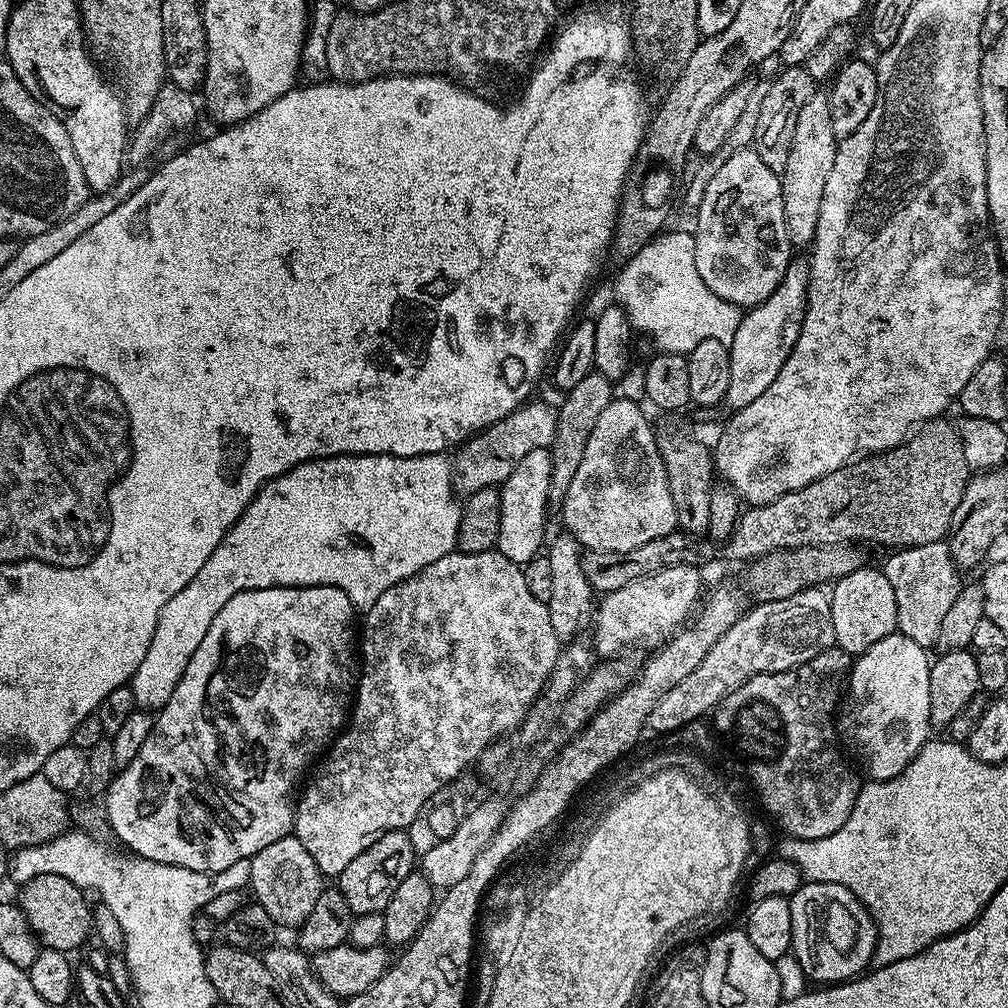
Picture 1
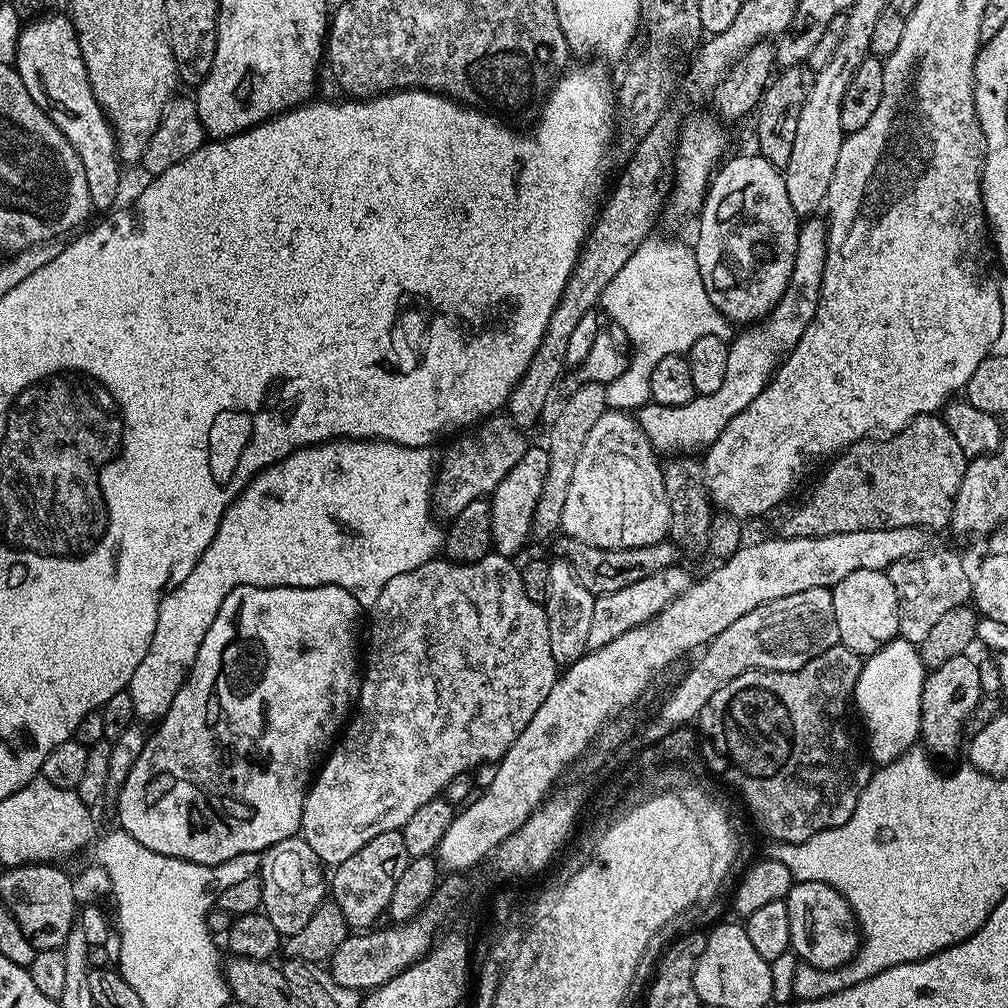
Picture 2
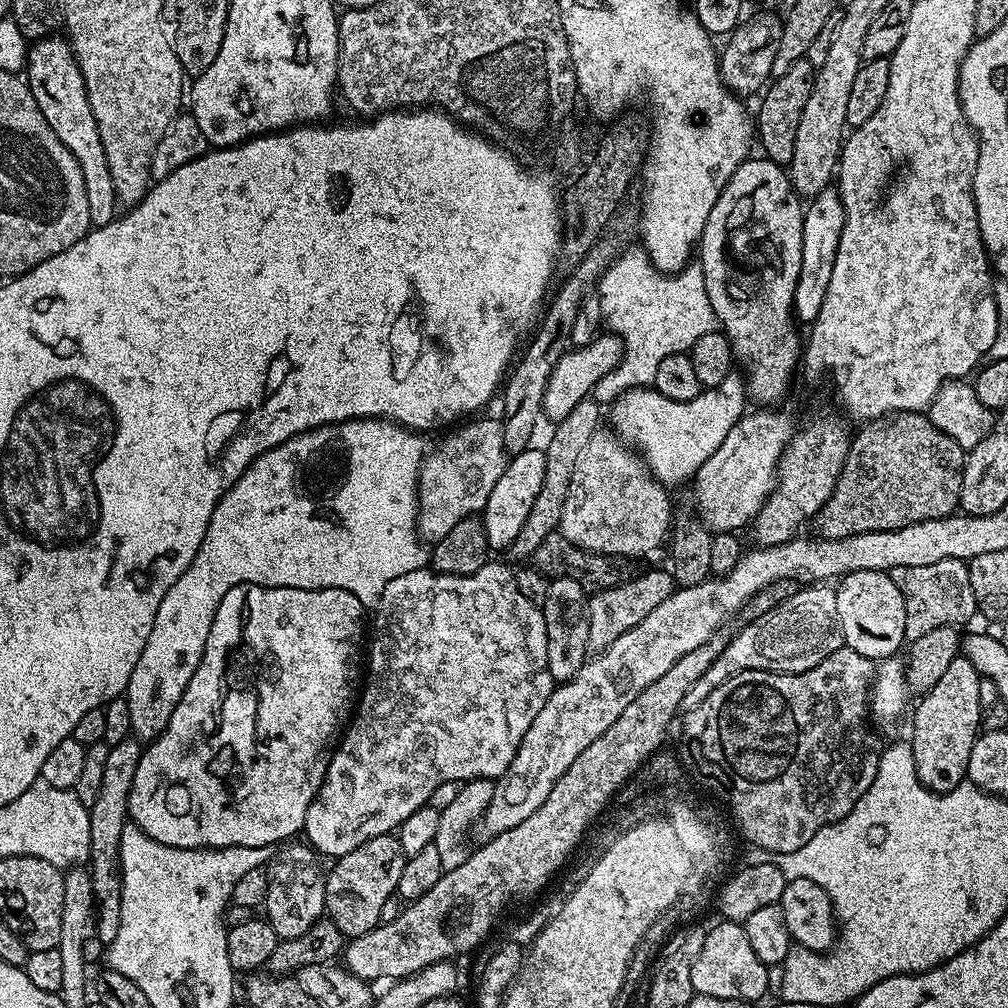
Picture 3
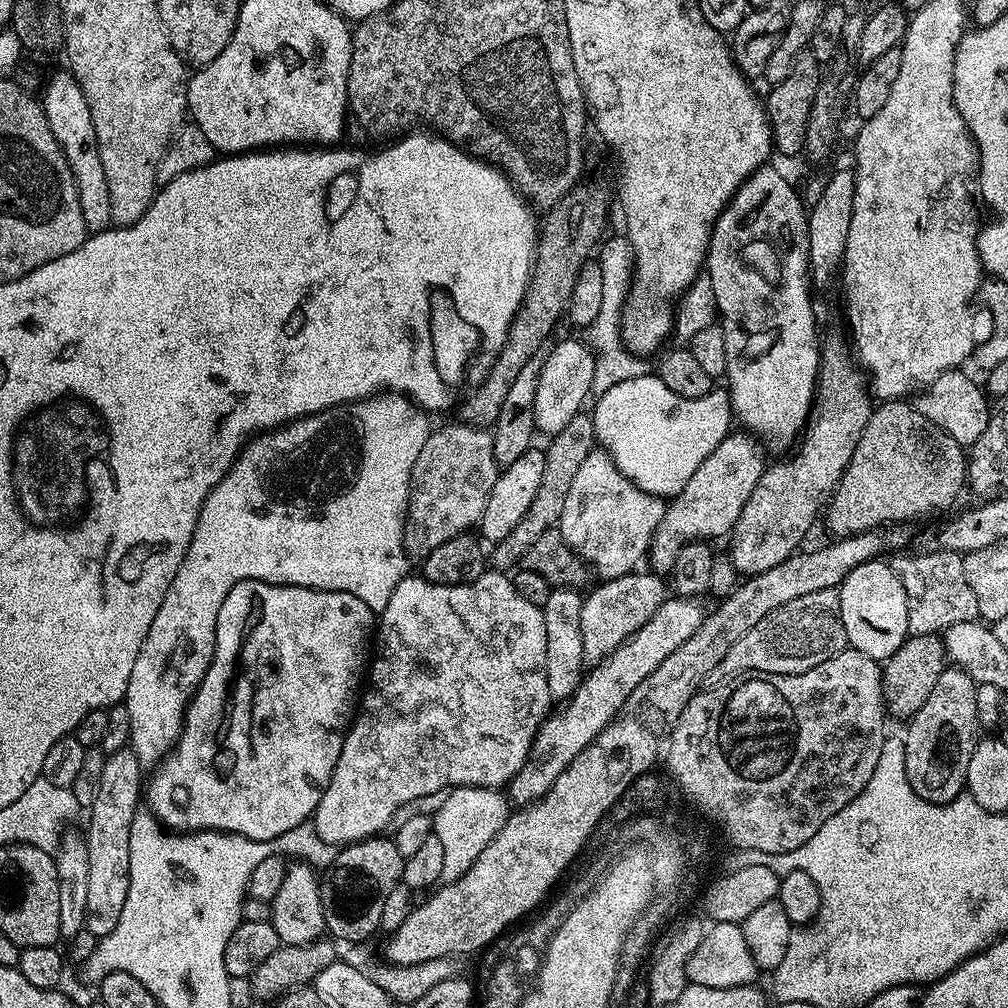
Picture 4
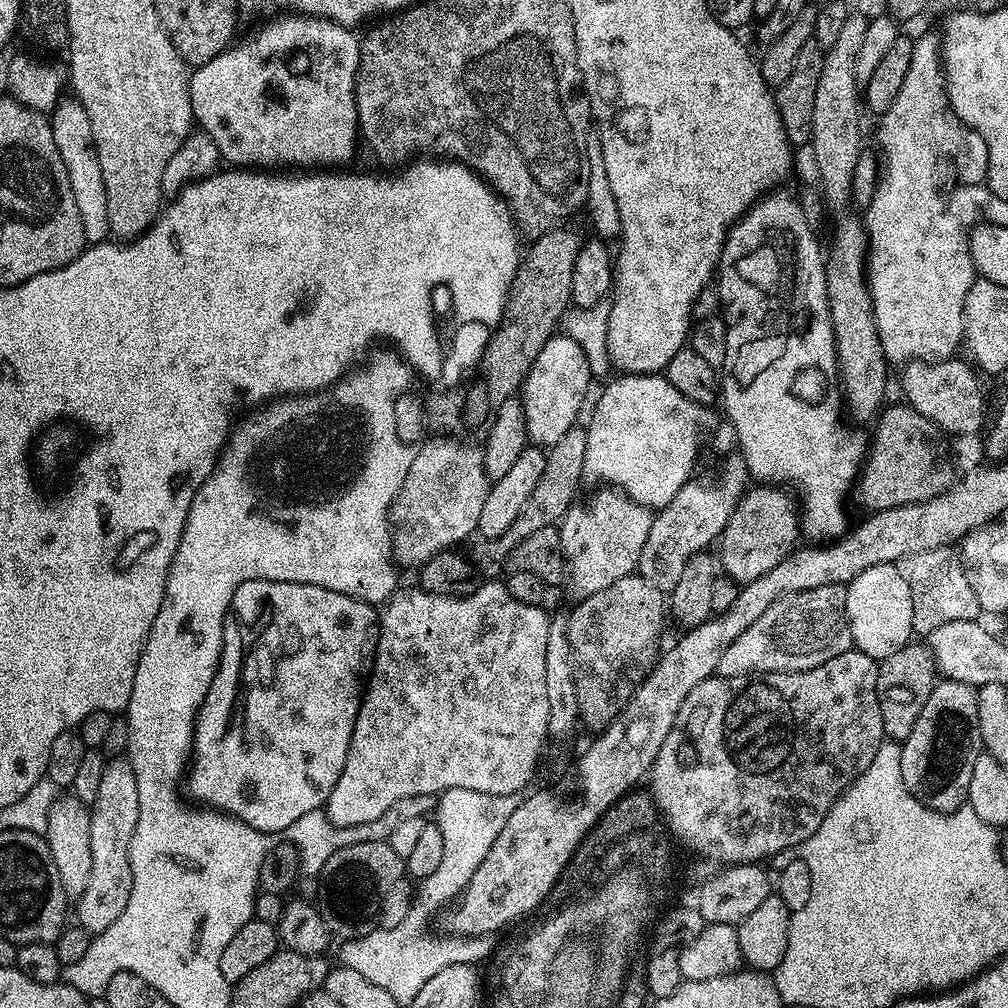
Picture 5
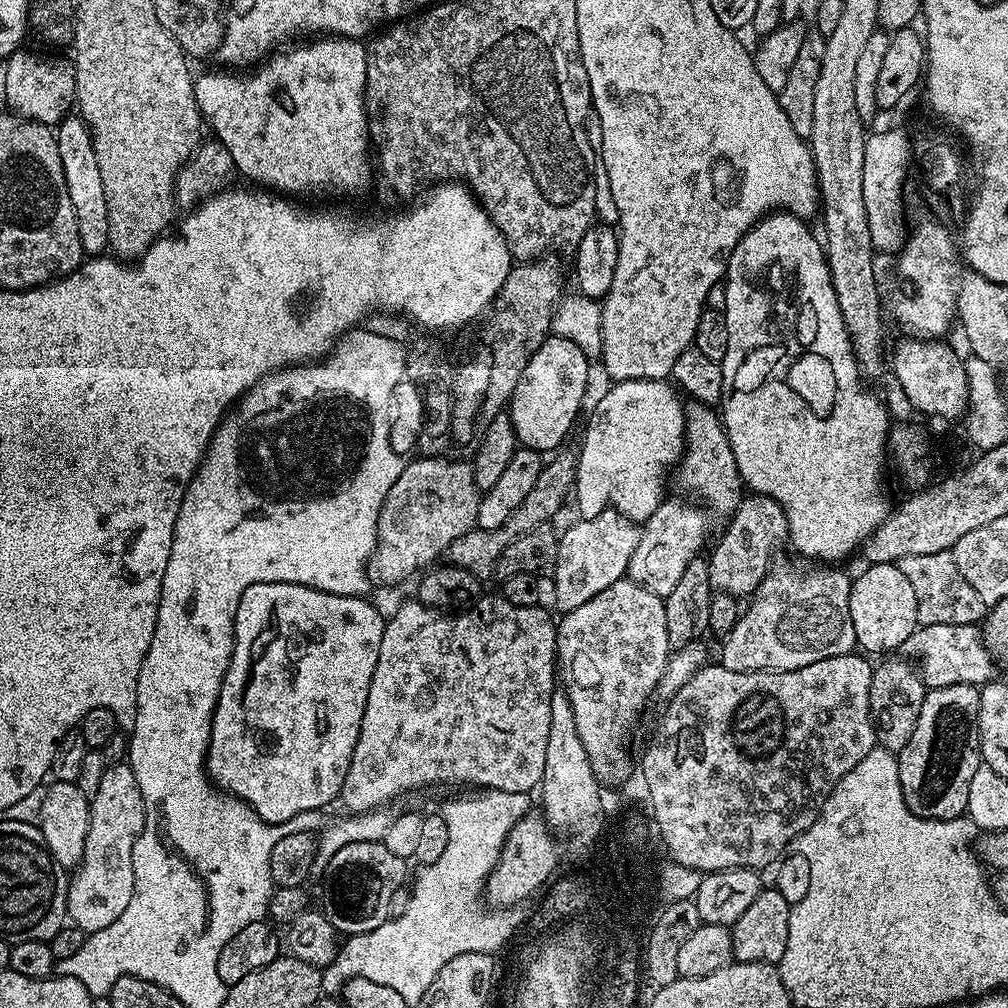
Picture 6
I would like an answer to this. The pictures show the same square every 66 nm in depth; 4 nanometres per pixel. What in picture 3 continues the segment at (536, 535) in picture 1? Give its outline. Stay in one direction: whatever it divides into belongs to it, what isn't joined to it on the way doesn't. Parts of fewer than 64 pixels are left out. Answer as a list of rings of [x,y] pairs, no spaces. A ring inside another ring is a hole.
[[[529,446],[526,451],[515,453],[502,470],[502,478],[498,478],[494,490],[490,490],[490,498],[486,498],[486,506],[482,513],[486,542],[493,553],[503,553],[518,538],[526,518],[530,518],[530,510],[534,506],[534,498],[538,498],[538,490],[542,490],[542,478],[546,478],[546,458],[543,451],[536,446]]]

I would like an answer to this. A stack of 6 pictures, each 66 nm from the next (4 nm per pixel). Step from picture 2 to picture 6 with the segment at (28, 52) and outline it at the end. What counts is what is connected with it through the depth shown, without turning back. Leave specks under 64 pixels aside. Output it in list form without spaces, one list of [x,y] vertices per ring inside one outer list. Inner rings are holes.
[[[69,114],[55,125],[58,142],[58,158],[62,158],[62,174],[66,178],[66,194],[74,206],[78,222],[78,238],[85,253],[95,258],[109,247],[110,218],[106,210],[106,186],[102,186],[102,170],[98,170],[98,154],[94,154],[94,142],[88,123],[79,114]]]

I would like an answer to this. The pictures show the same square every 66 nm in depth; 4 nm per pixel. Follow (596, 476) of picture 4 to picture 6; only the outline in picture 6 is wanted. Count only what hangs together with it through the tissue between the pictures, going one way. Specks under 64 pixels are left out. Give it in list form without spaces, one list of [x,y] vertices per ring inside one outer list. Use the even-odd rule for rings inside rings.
[[[603,508],[596,516],[577,519],[577,524],[572,524],[558,536],[556,546],[556,571],[552,584],[552,596],[556,599],[557,613],[563,614],[570,610],[578,610],[582,602],[590,602],[594,594],[602,594],[606,586],[614,586],[614,582],[625,579],[630,566],[630,554],[634,554],[634,546],[638,546],[641,525],[635,520],[626,518],[615,508]]]

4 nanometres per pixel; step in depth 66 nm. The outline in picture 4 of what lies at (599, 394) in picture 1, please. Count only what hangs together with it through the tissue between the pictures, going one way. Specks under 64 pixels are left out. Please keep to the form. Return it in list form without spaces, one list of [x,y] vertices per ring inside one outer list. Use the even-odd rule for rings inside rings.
[[[581,414],[570,418],[556,436],[547,441],[548,448],[543,449],[546,470],[542,470],[542,483],[538,486],[538,494],[534,494],[534,502],[530,502],[530,510],[522,517],[522,522],[506,534],[497,544],[491,545],[490,564],[496,570],[512,570],[523,561],[526,550],[534,546],[535,540],[546,534],[546,530],[557,527],[562,518],[562,506],[566,506],[566,494],[570,494],[570,482],[574,482],[574,474],[578,474],[578,466],[586,462],[586,458],[594,451],[594,426],[592,417]]]

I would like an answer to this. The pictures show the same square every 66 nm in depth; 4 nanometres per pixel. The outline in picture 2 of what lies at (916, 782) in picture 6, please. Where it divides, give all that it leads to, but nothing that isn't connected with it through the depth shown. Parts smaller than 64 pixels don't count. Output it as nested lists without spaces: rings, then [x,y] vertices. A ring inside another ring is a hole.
[[[965,654],[950,658],[950,662],[942,662],[942,666],[931,669],[924,677],[920,740],[933,757],[952,756],[959,748],[961,751],[966,736],[964,724],[982,697],[978,682],[978,663],[970,657],[971,655]]]

